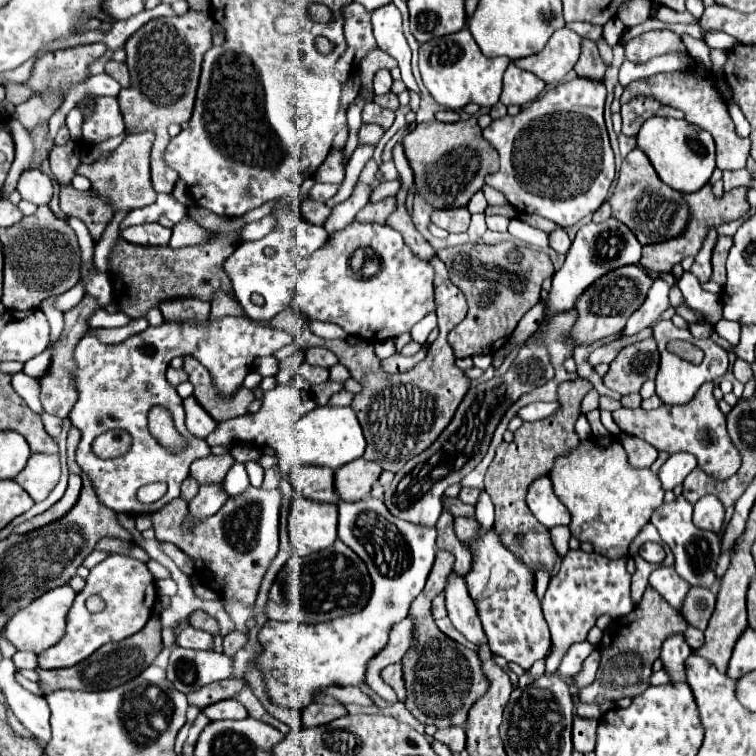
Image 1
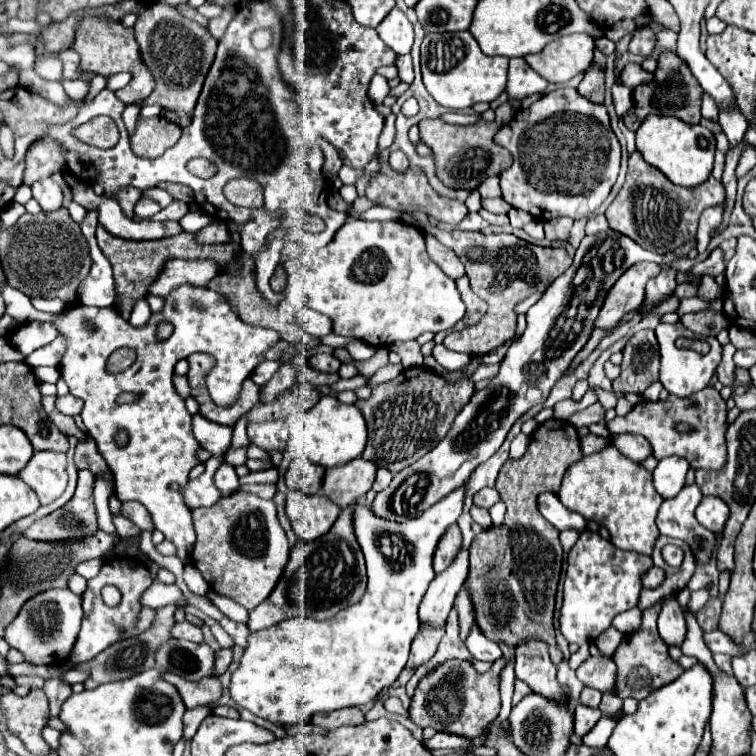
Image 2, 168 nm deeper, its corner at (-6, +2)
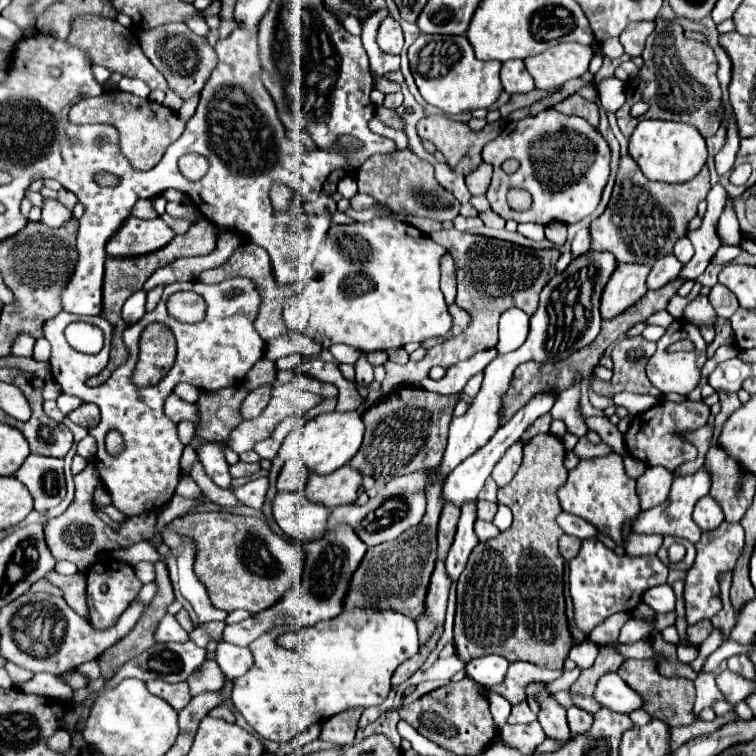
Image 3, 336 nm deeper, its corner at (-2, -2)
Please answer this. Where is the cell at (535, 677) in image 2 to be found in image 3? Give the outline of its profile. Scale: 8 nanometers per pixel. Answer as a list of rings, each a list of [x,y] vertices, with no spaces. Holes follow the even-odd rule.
[[[531,683],[527,685],[527,695],[537,697],[541,711],[539,711],[539,723],[547,737],[553,739],[569,739],[571,731],[565,719],[565,709],[555,701],[551,693],[547,693],[545,683]]]

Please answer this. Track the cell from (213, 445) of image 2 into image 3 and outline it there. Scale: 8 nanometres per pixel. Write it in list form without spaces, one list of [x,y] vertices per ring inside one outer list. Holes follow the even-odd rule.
[[[203,441],[203,445],[199,445],[199,461],[217,487],[221,489],[231,487],[231,475],[229,475],[229,465],[225,461],[225,453],[223,453],[223,443]]]

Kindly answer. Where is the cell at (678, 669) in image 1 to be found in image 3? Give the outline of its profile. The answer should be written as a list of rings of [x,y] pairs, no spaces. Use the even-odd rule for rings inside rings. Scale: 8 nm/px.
[[[667,583],[647,589],[643,593],[643,601],[657,613],[671,613],[675,609],[675,593]]]

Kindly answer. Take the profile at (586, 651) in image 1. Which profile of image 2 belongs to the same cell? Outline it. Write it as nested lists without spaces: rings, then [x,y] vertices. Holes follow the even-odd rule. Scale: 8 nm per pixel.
[[[589,657],[577,669],[577,677],[591,689],[601,693],[615,693],[617,665],[609,657]]]

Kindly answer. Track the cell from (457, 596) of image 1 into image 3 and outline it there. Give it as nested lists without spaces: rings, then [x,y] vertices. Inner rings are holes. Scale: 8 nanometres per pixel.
[[[487,655],[487,657],[479,657],[475,661],[469,661],[465,671],[469,677],[473,677],[477,683],[491,687],[503,681],[505,673],[507,673],[509,661],[501,655]]]

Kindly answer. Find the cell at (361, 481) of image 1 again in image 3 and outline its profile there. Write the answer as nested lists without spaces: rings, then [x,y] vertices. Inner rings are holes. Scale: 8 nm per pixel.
[[[343,465],[343,469],[329,473],[327,477],[311,475],[305,487],[307,499],[325,505],[327,509],[355,503],[355,499],[361,493],[363,493],[363,475],[351,465]]]

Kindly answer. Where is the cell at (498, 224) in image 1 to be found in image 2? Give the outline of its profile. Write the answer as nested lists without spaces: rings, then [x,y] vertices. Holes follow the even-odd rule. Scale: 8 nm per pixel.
[[[481,209],[479,214],[492,225],[504,226],[509,224],[509,218],[506,214],[492,214],[484,209]]]

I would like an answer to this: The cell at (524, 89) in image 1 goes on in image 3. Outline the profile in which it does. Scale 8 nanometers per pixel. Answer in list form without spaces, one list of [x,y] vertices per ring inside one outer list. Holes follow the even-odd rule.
[[[505,61],[501,67],[501,83],[507,93],[529,93],[535,89],[533,77],[527,73],[523,61]]]

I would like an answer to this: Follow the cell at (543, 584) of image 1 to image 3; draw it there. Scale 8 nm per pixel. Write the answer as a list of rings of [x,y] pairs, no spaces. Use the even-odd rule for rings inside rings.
[[[585,639],[585,641],[577,643],[577,645],[569,651],[569,659],[575,661],[581,669],[585,669],[585,667],[591,667],[591,665],[593,665],[593,661],[595,661],[595,657],[597,657],[597,651],[599,651],[599,647],[597,647],[593,641]]]

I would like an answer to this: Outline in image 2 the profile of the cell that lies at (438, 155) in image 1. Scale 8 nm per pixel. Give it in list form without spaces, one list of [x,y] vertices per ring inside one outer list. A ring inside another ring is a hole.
[[[423,119],[419,123],[421,141],[433,149],[435,163],[437,163],[437,175],[443,179],[445,185],[455,189],[477,189],[479,183],[489,175],[499,175],[503,169],[511,165],[511,155],[507,149],[493,143],[495,133],[499,131],[497,123],[479,121],[475,125],[451,125],[441,119]]]

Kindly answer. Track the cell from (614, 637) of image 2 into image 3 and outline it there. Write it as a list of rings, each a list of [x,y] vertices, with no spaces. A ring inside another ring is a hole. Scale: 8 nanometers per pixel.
[[[615,613],[611,617],[607,617],[601,625],[597,625],[589,639],[597,645],[611,645],[611,643],[617,643],[617,637],[619,637],[619,629],[623,627],[623,623],[631,617],[631,613]]]

